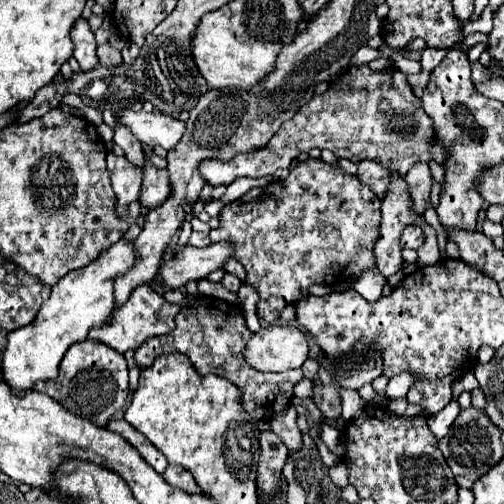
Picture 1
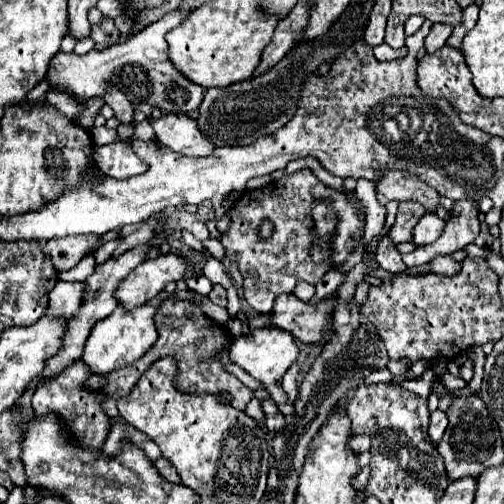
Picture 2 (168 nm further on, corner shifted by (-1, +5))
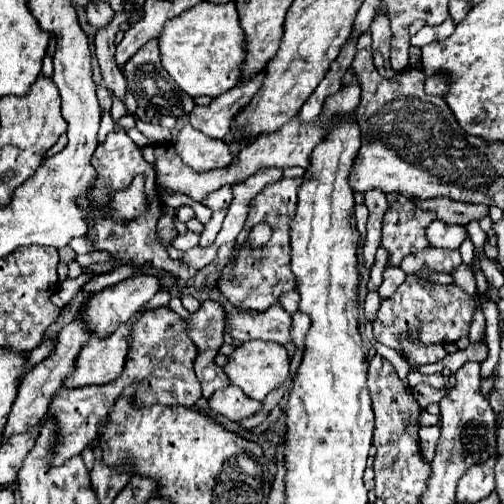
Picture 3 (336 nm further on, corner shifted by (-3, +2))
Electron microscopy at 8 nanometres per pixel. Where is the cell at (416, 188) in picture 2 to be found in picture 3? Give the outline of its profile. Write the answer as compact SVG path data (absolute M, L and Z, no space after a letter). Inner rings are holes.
M436 198L436 200L412 200L414 204L434 210L438 214L438 220L446 222L446 224L470 224L472 220L482 220L484 216L488 216L488 208L482 204L462 204L462 202L454 202L450 198Z

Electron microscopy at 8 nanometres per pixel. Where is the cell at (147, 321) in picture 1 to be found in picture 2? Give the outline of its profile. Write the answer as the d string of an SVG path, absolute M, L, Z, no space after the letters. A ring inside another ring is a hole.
M144 303L140 307L134 307L132 311L126 311L124 305L118 305L112 315L100 319L92 327L82 355L82 359L90 365L92 373L110 373L122 365L140 359L156 343L156 311L160 311L160 305L152 303Z

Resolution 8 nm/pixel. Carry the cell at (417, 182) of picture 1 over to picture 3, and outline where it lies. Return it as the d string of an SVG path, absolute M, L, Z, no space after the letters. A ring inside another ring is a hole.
M388 194L388 210L384 214L380 242L380 246L390 254L388 266L400 266L408 254L428 248L430 242L426 242L426 226L436 220L436 214L412 206L412 202L406 206L404 200L404 206L394 206L394 196L398 194Z

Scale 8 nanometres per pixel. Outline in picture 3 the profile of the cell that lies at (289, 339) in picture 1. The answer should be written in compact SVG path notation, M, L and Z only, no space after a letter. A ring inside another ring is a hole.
M250 340L250 342L240 344L228 356L228 364L224 366L224 374L228 376L230 384L242 388L248 398L264 400L270 390L274 390L276 386L280 386L288 378L288 364L290 364L290 358L288 358L284 346L280 346L276 342L266 342L266 340Z

